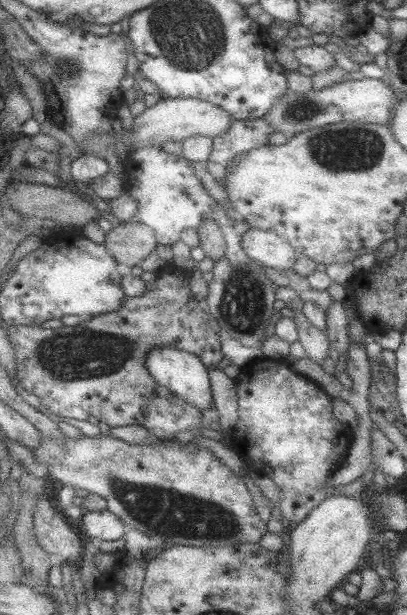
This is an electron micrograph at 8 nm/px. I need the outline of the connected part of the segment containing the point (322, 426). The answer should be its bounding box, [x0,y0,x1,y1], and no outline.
[230,359,350,523]

